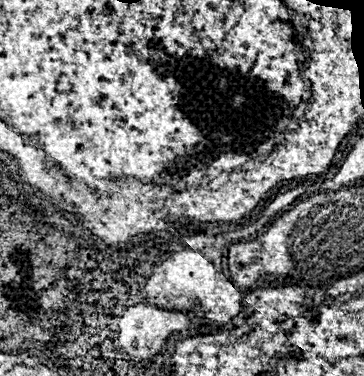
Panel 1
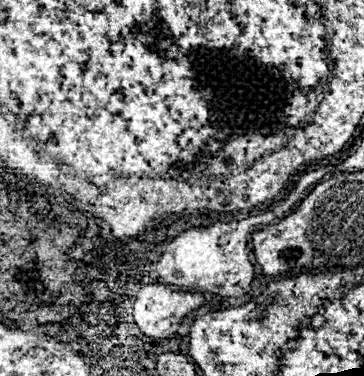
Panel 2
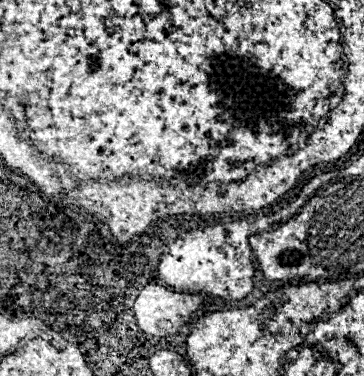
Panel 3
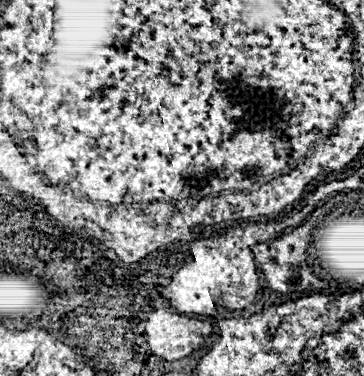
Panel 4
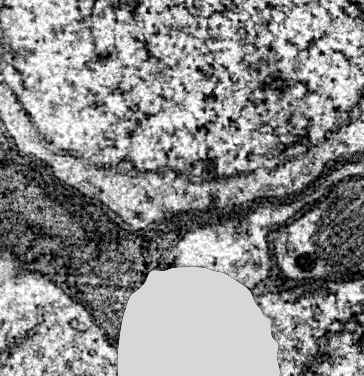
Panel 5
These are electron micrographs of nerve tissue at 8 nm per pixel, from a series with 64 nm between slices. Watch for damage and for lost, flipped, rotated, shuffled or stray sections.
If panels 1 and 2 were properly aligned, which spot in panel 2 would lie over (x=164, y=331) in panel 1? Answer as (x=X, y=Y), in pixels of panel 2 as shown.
(x=177, y=308)

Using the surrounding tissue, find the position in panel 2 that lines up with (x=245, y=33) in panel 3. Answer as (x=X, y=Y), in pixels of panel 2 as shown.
(x=236, y=32)

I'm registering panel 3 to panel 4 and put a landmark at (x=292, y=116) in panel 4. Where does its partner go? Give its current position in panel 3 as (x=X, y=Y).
(x=287, y=107)

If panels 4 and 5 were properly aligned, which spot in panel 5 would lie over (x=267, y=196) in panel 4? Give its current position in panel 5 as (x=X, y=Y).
(x=280, y=177)

